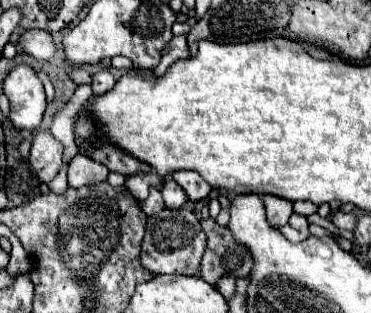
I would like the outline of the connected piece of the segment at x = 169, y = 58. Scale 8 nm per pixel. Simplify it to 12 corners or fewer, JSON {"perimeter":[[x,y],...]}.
{"perimeter":[[173,36],[161,54],[153,74],[163,76],[167,68],[189,58],[185,36]]}

